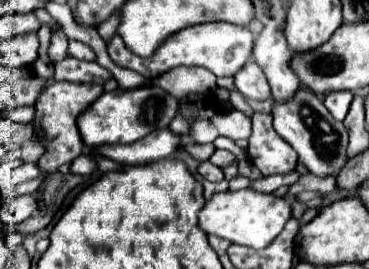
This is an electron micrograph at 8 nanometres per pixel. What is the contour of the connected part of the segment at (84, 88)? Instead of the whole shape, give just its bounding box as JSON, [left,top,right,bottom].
[35,81,103,173]

